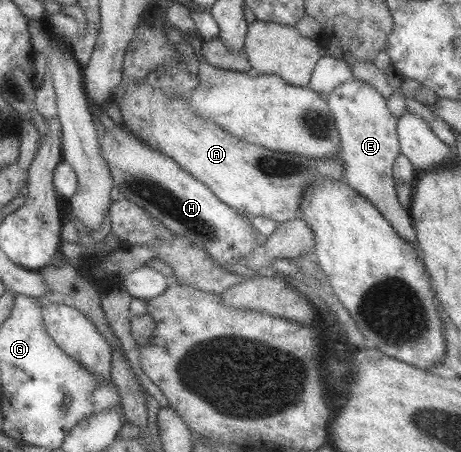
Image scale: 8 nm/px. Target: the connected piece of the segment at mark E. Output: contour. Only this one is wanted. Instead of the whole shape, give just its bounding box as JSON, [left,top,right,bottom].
[326,78,420,255]

